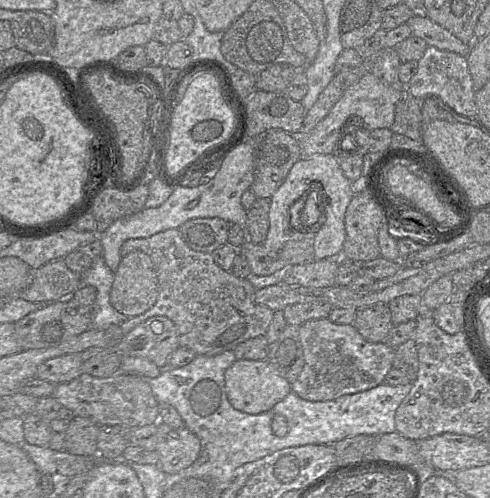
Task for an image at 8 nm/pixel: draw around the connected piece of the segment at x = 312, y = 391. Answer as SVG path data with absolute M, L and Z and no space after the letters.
M328 318L310 320L299 327L304 351L304 368L298 379L291 384L292 391L307 401L329 401L340 396L372 389L381 383L392 368L395 348L385 342L367 341L353 324L337 324Z

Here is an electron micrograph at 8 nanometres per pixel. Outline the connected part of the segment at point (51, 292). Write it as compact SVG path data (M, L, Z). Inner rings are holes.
M64 259L51 261L33 271L31 284L19 295L28 302L55 301L73 292L81 275L70 270Z

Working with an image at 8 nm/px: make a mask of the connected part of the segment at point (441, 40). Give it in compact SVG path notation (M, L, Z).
M415 12L406 24L409 26L412 35L420 37L430 47L454 52L465 57L470 52L471 44L463 43L422 12Z

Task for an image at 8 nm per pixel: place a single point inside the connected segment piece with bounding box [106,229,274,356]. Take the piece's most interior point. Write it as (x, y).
(214, 311)

